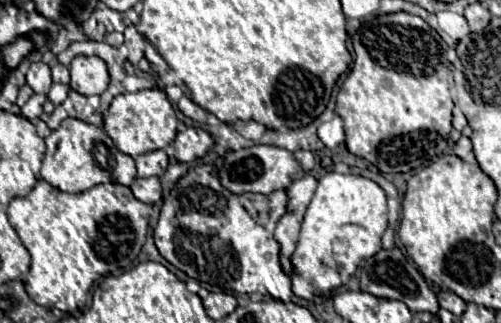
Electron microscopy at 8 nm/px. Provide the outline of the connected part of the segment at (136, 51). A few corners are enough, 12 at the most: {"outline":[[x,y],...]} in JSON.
{"outline":[[129,24],[125,46],[133,66],[143,58],[145,38]]}

